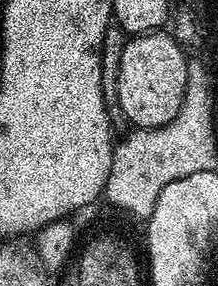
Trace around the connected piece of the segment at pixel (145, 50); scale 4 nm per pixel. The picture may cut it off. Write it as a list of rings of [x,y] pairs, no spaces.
[[[157,29],[144,35],[133,35],[120,51],[120,68],[116,71],[116,103],[136,129],[166,125],[178,113],[182,97],[186,93],[189,56],[184,55],[185,48],[166,32],[167,30]]]

